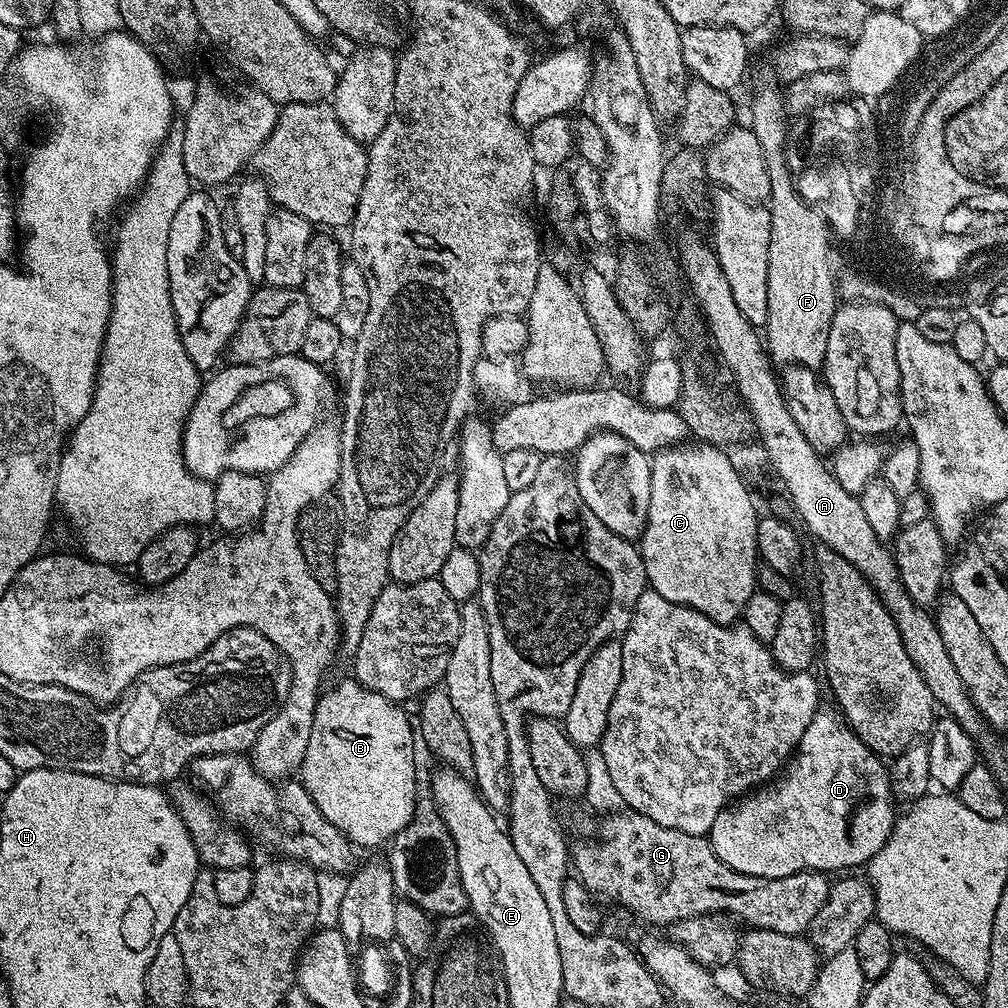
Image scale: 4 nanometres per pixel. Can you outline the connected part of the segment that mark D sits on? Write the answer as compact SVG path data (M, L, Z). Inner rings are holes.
M821 706L816 709L810 726L806 726L806 734L802 734L800 744L796 748L794 755L789 759L786 767L779 775L767 781L763 786L749 791L743 798L737 799L731 806L722 809L718 814L718 818L714 818L714 826L710 833L712 849L714 854L718 854L718 858L727 868L732 868L742 874L761 876L762 878L786 878L790 874L798 874L799 872L822 872L825 874L836 872L835 874L840 874L845 870L856 870L859 864L860 867L867 865L868 861L874 858L874 854L878 854L878 850L882 850L882 846L886 846L886 842L892 833L892 826L896 823L898 815L897 809L892 809L894 797L892 795L892 778L889 769L881 757L871 752L859 740L855 732L842 719L841 713L835 707L832 708Z

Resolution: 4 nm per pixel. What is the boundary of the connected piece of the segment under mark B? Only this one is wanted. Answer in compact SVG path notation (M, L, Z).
M348 678L348 680L342 681L341 684L334 685L329 692L327 689L321 695L319 702L316 703L314 730L310 730L310 746L306 746L306 758L302 762L298 776L304 789L310 794L314 806L318 806L318 810L326 818L326 822L330 822L347 840L351 840L353 844L361 849L376 848L379 844L384 843L387 845L410 822L418 801L418 794L416 794L416 744L418 748L418 740L414 735L413 721L411 724L408 721L407 714L400 708L403 707L397 701L362 686L354 678Z

